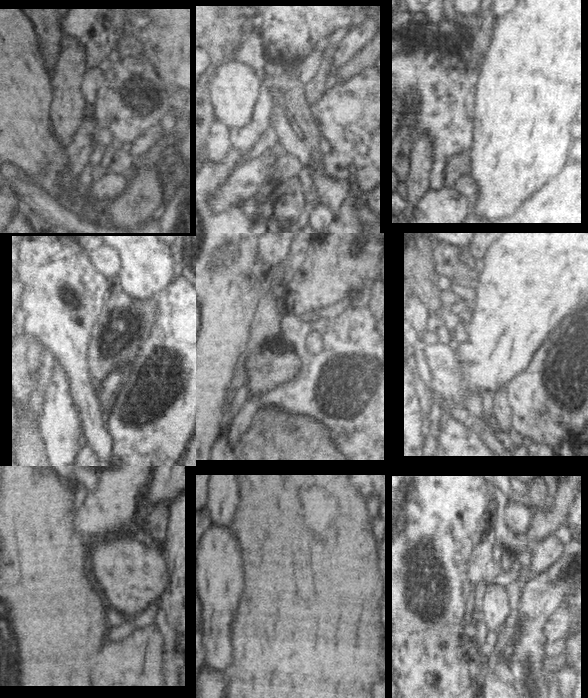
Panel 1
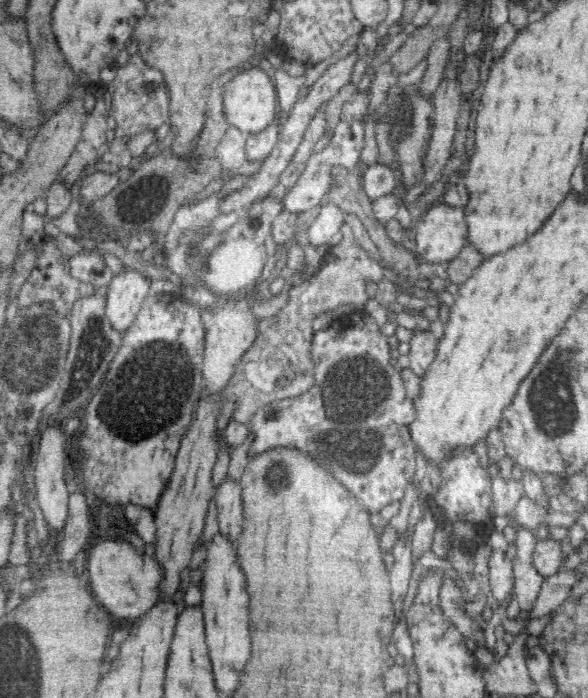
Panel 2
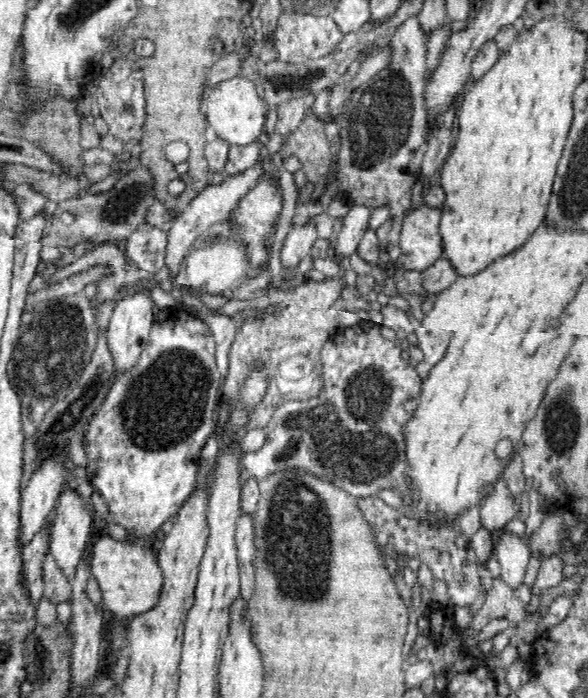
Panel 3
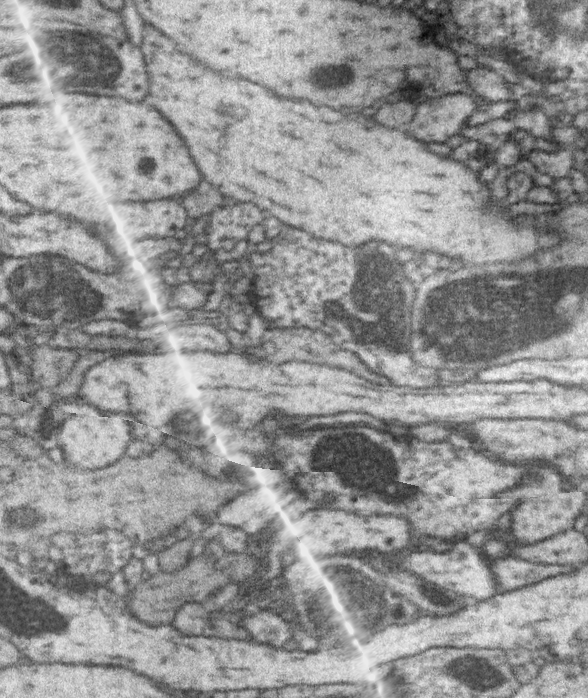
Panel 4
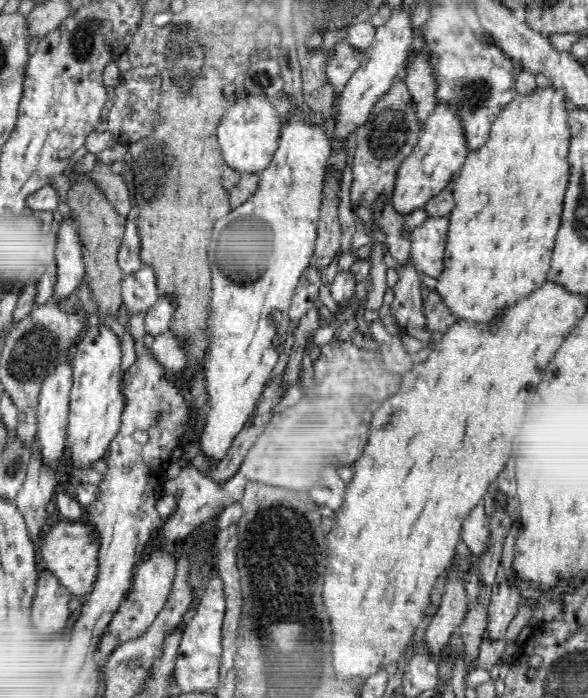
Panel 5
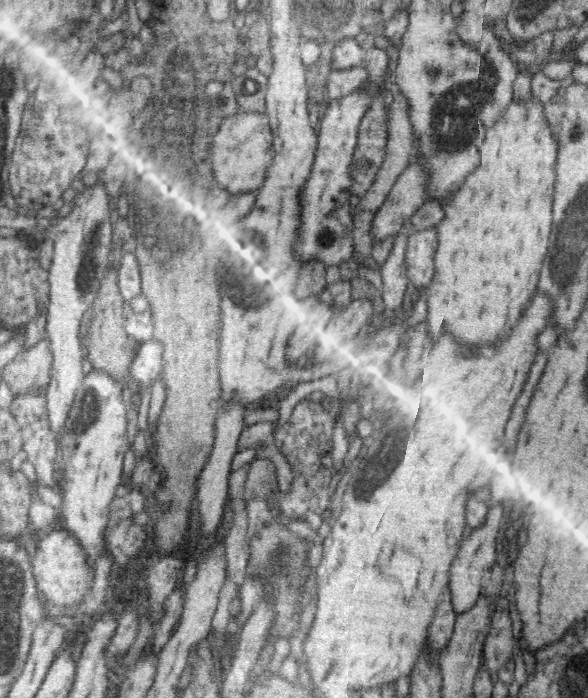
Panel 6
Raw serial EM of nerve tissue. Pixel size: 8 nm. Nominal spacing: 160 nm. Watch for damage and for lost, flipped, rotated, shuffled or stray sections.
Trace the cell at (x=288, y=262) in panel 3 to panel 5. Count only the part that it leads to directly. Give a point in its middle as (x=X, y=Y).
(x=306, y=298)

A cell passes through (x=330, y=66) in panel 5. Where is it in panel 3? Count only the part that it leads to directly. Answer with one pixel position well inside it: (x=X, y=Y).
(x=299, y=38)

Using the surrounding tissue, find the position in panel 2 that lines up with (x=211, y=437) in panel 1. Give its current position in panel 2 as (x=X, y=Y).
(x=220, y=442)

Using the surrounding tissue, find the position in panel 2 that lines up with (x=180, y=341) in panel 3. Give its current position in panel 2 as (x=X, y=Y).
(x=164, y=339)

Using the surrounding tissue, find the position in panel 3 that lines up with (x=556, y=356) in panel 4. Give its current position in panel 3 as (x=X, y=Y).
(x=250, y=623)

